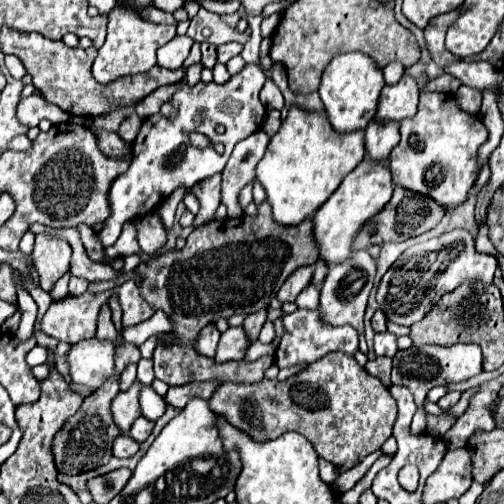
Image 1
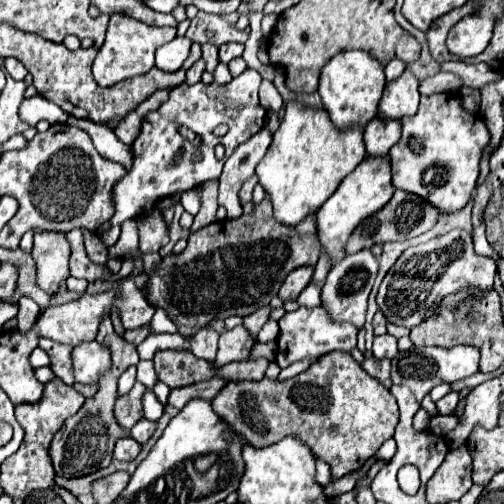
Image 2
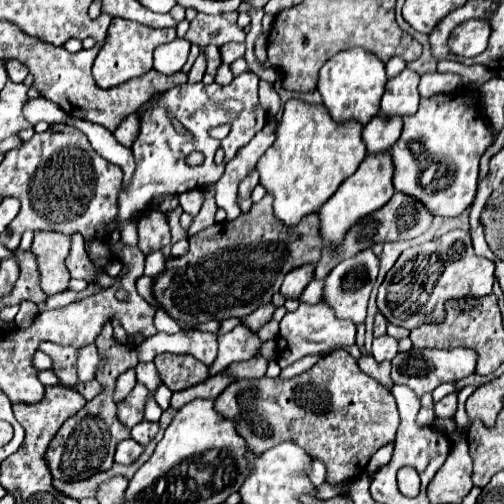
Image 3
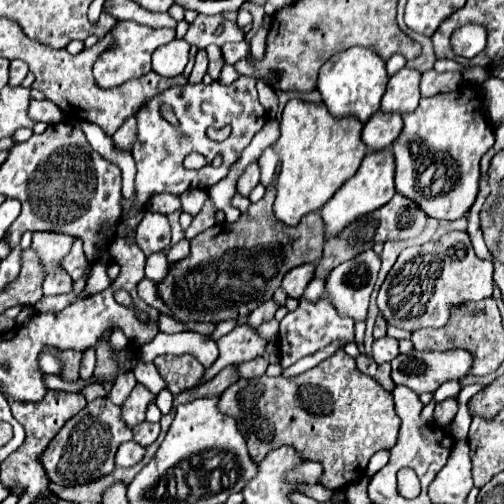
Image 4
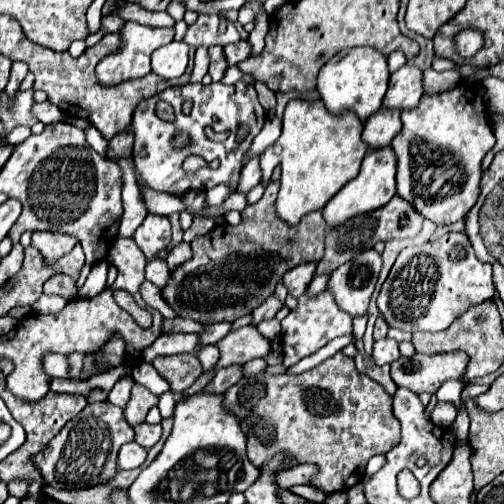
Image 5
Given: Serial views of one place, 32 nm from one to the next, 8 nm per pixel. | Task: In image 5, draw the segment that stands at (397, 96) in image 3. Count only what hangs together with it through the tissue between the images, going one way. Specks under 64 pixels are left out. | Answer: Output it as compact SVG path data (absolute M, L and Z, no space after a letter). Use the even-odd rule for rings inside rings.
M404 64L390 76L388 92L384 96L386 108L398 108L408 110L416 108L420 96L422 96L422 70L410 64Z

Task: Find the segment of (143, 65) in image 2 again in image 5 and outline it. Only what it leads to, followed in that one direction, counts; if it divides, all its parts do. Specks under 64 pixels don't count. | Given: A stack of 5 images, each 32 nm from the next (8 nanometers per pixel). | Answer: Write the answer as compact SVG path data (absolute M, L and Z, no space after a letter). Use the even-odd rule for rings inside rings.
M126 22L124 28L119 31L123 50L106 56L98 66L96 66L96 76L100 80L100 84L118 84L124 80L140 78L151 72L151 54L157 48L166 46L174 39L173 28L150 28L150 26L140 26L140 24L132 24Z

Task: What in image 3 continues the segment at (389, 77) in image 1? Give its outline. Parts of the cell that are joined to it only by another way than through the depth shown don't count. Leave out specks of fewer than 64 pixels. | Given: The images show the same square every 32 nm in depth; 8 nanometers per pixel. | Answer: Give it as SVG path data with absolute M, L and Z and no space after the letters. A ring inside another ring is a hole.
M392 56L392 58L386 62L386 74L388 74L388 78L398 76L404 68L406 68L406 62L400 60L400 56Z

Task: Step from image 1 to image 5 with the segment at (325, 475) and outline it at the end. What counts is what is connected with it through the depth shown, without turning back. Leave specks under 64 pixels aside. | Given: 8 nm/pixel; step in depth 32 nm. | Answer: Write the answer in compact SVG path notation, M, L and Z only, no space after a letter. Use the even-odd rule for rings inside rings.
M302 464L290 470L282 471L281 474L278 474L276 480L280 482L280 488L290 488L294 485L308 484L317 470L317 466L313 464Z

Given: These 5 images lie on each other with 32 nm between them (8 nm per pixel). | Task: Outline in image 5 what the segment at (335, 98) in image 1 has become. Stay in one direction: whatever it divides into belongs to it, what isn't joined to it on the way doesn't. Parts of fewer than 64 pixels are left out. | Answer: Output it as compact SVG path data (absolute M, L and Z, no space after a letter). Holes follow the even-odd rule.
M360 46L352 50L342 50L322 66L318 74L318 92L328 112L340 114L344 110L352 110L362 122L366 122L366 118L372 116L382 106L388 80L390 72L386 58L376 48Z

